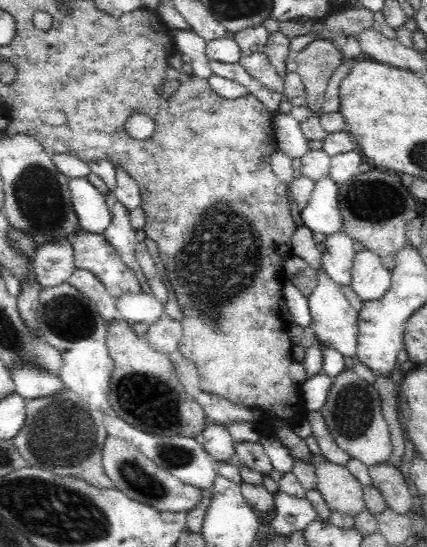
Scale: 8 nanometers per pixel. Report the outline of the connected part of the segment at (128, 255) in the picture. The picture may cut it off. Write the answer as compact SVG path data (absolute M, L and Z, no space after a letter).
M121 204L114 205L112 211L112 222L107 230L105 230L104 237L117 251L121 260L133 270L138 278L141 290L145 291L145 293L151 293L152 290L148 285L146 276L135 256L135 245L138 241L135 239L136 229L133 228L129 221L132 212L125 205Z

